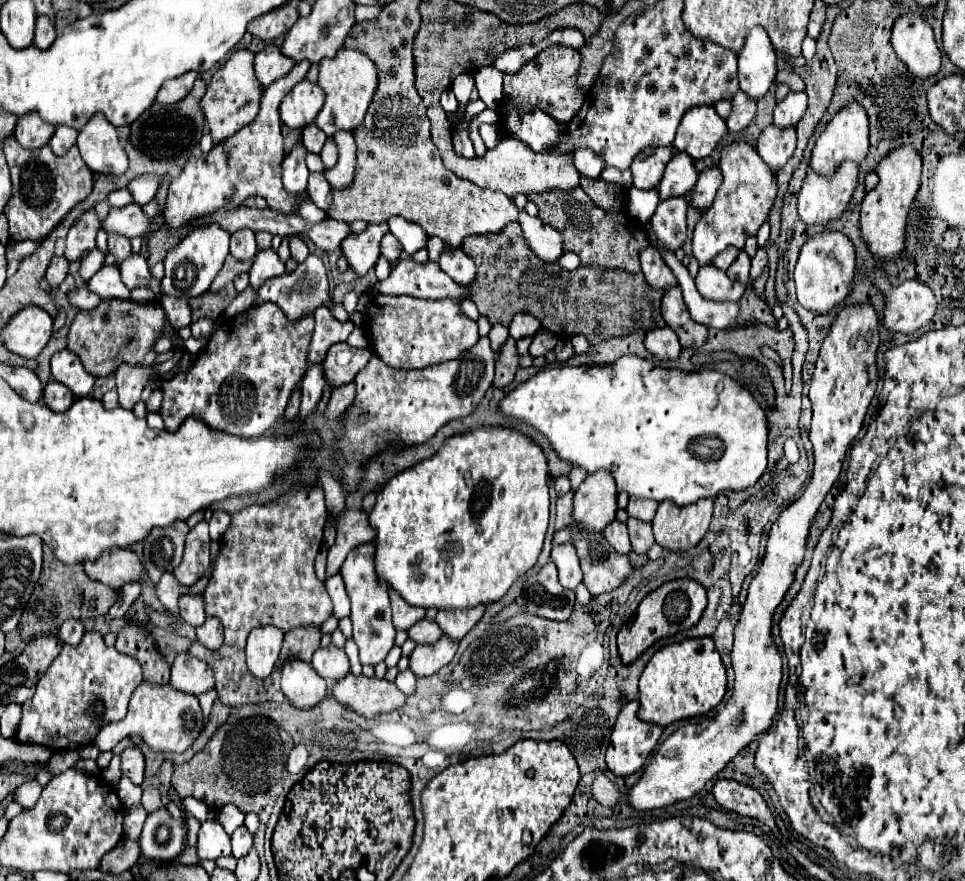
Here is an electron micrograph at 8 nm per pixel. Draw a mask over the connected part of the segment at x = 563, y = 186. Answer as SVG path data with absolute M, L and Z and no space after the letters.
M430 104L428 106L428 118L430 118L430 134L432 134L432 142L436 144L436 148L440 150L440 156L444 160L444 166L448 170L452 170L458 178L466 178L482 188L492 188L492 190L500 190L506 196L514 196L514 194L528 194L528 192L548 192L554 188L560 190L572 190L574 186L578 186L580 174L576 172L574 166L574 150L552 150L552 152L534 152L528 150L528 144L518 140L518 138L502 138L502 142L488 150L484 158L462 158L454 152L452 146L452 122L448 120L446 112L442 110L440 104Z

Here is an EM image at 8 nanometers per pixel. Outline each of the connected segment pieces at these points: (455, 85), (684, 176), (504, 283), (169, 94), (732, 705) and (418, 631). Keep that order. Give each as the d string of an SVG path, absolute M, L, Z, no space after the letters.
M460 74L460 78L454 78L454 82L452 82L452 92L456 94L456 100L462 106L468 104L472 88L474 88L474 78L470 74Z
M674 154L674 158L668 162L662 180L656 184L660 200L670 196L684 196L696 182L698 172L694 170L692 158L686 154Z
M506 226L500 234L480 234L468 236L462 242L462 250L476 262L478 276L468 286L470 300L476 302L480 314L488 318L490 324L508 326L516 312L530 312L542 322L542 328L552 332L556 338L572 338L576 334L584 334L588 342L602 342L612 334L628 334L628 330L644 328L652 330L664 326L660 314L660 298L662 290L654 290L644 280L644 274L632 274L628 270L608 270L604 266L580 266L576 270L564 270L558 262L542 262L530 248L522 236L518 226Z
M182 74L180 78L174 78L172 82L164 82L164 86L156 94L154 102L158 102L158 104L180 102L192 90L192 84L196 78L198 78L198 74Z
M844 306L834 318L822 342L810 382L810 400L814 410L810 440L814 444L816 458L812 480L800 494L800 498L784 508L778 520L772 524L762 564L758 566L758 572L750 582L748 598L734 628L734 646L730 654L734 668L734 692L730 700L716 710L716 714L708 716L702 722L680 726L654 750L640 780L624 794L624 800L632 808L652 810L692 798L742 748L746 748L756 734L762 734L770 728L776 714L778 688L782 680L782 656L772 638L772 614L794 582L796 568L802 564L804 558L810 524L824 496L840 476L850 442L858 436L862 428L866 408L874 396L878 382L878 346L880 318L874 306Z
M422 618L420 622L416 622L410 630L408 630L408 638L416 640L418 644L432 644L442 636L440 626L436 624L436 620L428 620Z

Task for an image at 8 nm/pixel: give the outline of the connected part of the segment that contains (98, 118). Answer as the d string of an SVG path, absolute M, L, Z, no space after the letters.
M96 114L78 134L78 148L96 174L122 174L128 168L124 146L120 144L118 130L106 122L102 114Z

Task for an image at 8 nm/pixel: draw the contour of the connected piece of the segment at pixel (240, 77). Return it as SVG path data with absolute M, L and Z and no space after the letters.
M236 50L230 56L230 60L214 74L214 78L208 84L208 90L200 102L206 122L210 126L214 144L220 144L226 138L234 136L242 126L252 122L252 118L256 118L256 114L258 114L262 86L256 82L256 74L252 70L252 58L254 58L254 54L250 50Z

